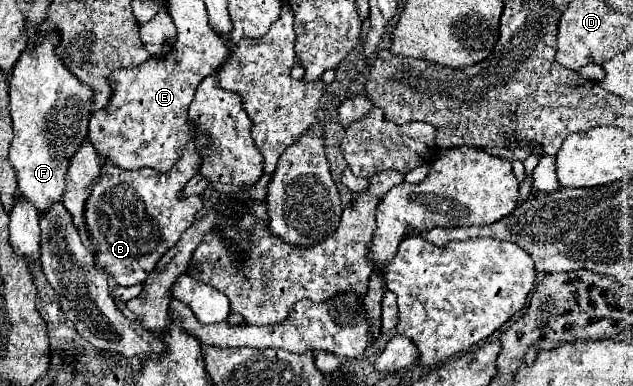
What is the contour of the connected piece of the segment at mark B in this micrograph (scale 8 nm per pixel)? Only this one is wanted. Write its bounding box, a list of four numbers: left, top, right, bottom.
[83,120,207,286]

